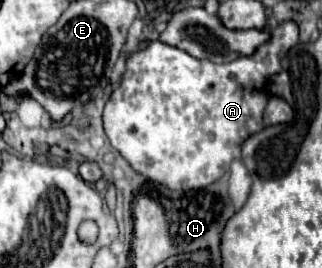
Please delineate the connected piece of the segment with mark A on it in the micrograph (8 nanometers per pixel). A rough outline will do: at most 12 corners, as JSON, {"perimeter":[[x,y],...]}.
{"perimeter":[[162,41],[130,55],[102,117],[168,189],[218,181],[262,129],[264,85],[298,43],[250,57]]}

